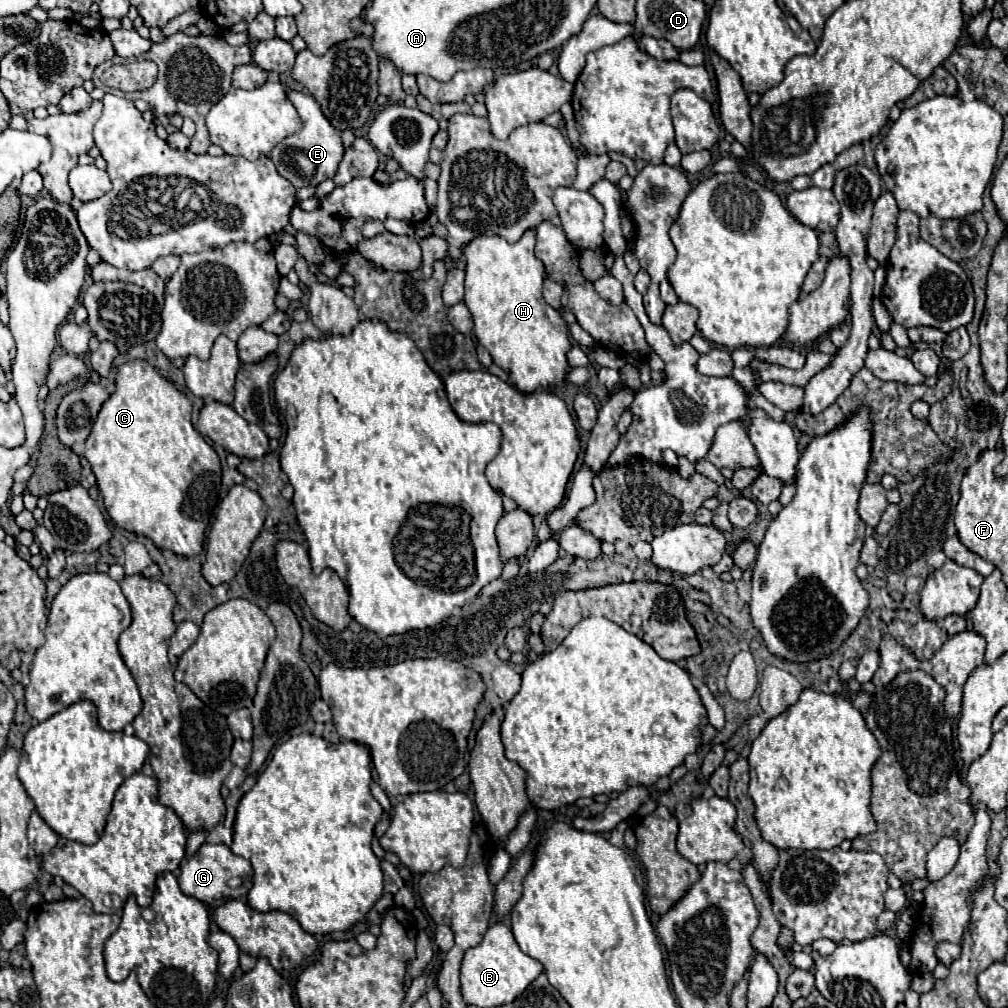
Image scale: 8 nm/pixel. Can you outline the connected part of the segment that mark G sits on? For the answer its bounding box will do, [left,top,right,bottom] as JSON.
[178,842,252,904]

